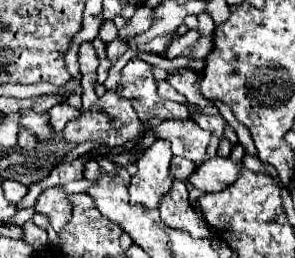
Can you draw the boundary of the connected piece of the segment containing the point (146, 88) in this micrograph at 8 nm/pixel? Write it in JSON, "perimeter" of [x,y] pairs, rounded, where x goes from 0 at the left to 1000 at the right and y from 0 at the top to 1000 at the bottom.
{"perimeter":[[[444,229],[417,275],[410,275],[410,306],[397,322],[397,360],[410,376],[431,376],[464,438],[464,453],[498,477],[512,461],[647,461],[641,453],[641,422],[627,407],[546,384],[532,368],[532,337],[512,291],[512,252],[498,252],[492,236]]]}

